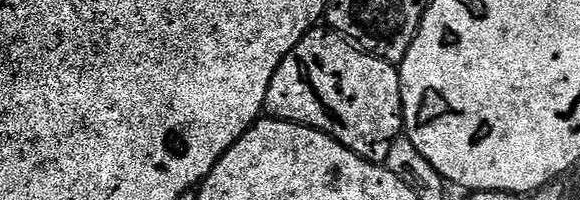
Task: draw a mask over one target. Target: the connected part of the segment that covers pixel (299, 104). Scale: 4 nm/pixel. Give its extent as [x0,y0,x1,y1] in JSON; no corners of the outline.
[264,26,403,165]

